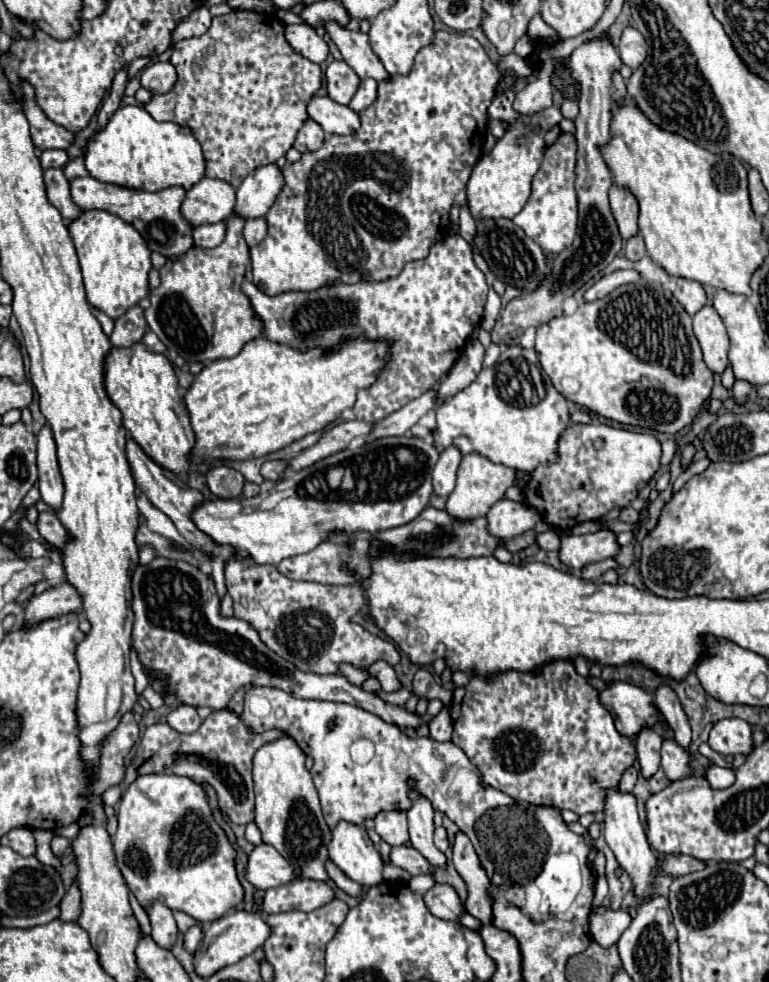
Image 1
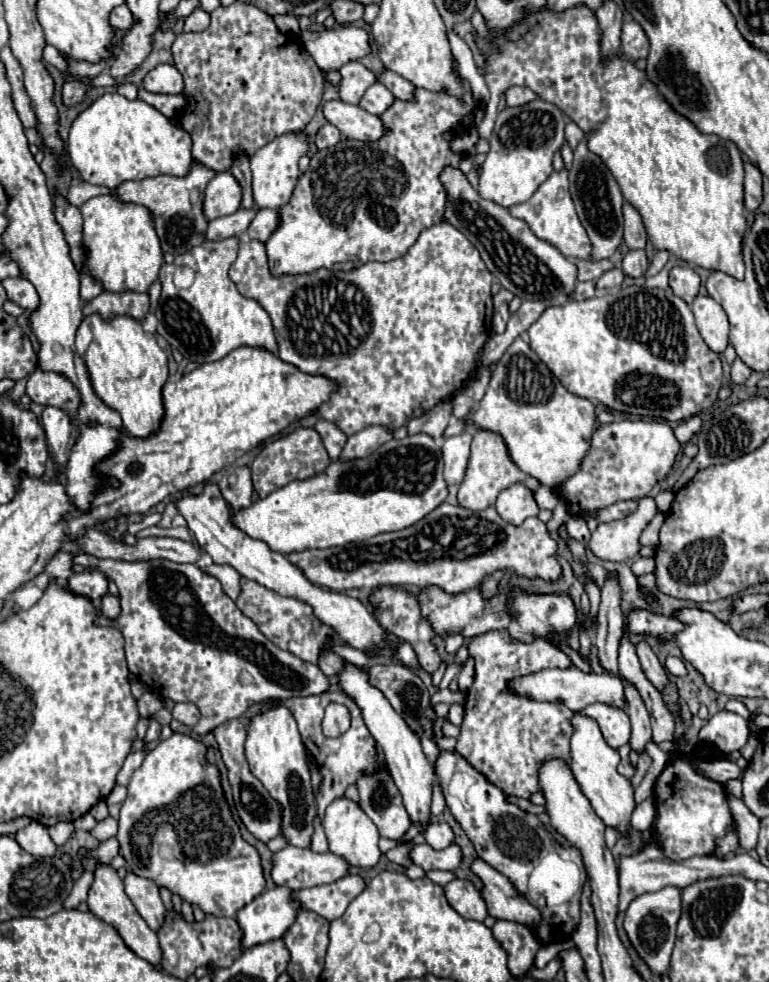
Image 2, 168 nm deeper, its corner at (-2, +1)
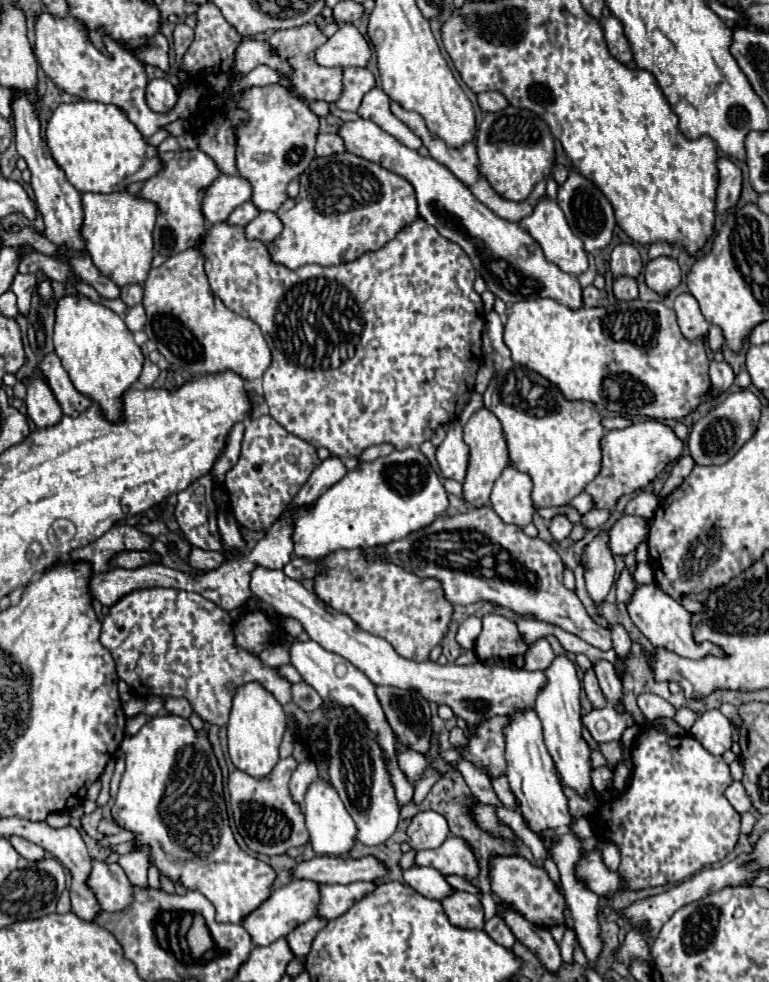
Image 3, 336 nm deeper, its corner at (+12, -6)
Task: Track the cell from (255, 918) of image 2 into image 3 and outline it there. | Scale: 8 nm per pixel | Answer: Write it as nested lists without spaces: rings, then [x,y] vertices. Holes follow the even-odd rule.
[[[292,880],[290,884],[278,888],[272,892],[272,896],[256,908],[244,922],[242,926],[250,932],[254,944],[266,946],[282,936],[288,936],[294,928],[304,924],[306,920],[312,920],[318,916],[318,904],[320,904],[320,884],[312,880]]]

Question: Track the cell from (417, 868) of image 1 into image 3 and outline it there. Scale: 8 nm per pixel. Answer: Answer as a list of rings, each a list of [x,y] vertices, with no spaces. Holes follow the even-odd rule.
[[[448,836],[440,848],[420,850],[416,854],[416,864],[432,866],[432,868],[440,870],[444,876],[456,874],[464,880],[472,880],[480,872],[476,854],[468,846],[468,842],[458,836]]]

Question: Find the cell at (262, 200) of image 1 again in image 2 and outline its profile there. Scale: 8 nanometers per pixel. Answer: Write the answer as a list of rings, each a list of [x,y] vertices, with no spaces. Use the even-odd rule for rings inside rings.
[[[290,133],[290,135],[276,137],[274,141],[264,145],[262,149],[258,149],[258,153],[254,153],[254,157],[250,159],[250,165],[252,165],[254,203],[258,207],[280,209],[280,205],[288,203],[292,189],[298,181],[298,159],[306,153],[306,147],[308,145],[306,145],[306,139],[302,133]]]

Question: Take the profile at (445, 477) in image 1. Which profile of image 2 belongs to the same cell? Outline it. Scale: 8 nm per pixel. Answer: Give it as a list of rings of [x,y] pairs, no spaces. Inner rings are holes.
[[[468,431],[456,435],[456,437],[446,437],[442,445],[442,455],[444,455],[444,481],[448,485],[458,485],[464,479],[464,471],[468,465],[470,457],[470,441],[472,435]]]

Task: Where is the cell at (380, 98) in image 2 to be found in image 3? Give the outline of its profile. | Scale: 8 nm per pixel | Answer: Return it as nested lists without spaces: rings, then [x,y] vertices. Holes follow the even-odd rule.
[[[372,88],[364,100],[362,106],[358,110],[358,114],[366,120],[372,120],[374,124],[378,124],[384,132],[392,134],[396,140],[400,140],[404,146],[418,150],[422,146],[422,140],[402,122],[398,120],[392,110],[390,110],[390,100],[386,98],[386,94],[382,92],[382,88]]]

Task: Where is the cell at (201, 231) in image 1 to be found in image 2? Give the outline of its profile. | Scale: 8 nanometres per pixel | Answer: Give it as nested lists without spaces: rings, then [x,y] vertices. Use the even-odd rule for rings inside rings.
[[[238,209],[236,213],[232,215],[226,215],[226,217],[218,217],[218,219],[212,219],[208,223],[208,231],[206,231],[206,239],[208,241],[222,241],[222,239],[228,239],[228,237],[234,237],[234,235],[244,235],[246,227],[250,225],[252,217],[256,215],[256,209]]]

